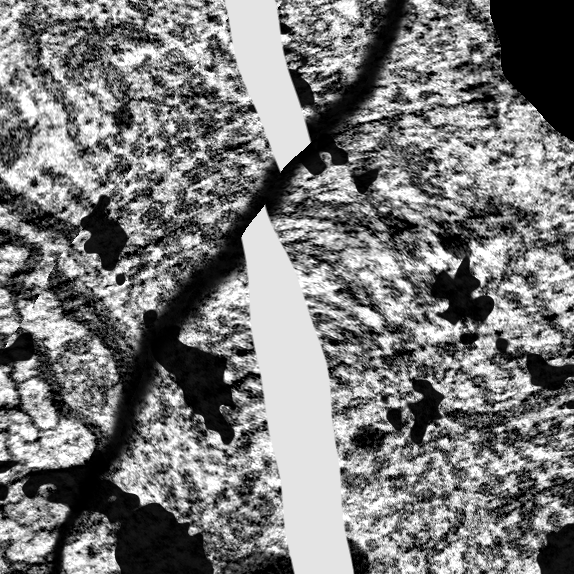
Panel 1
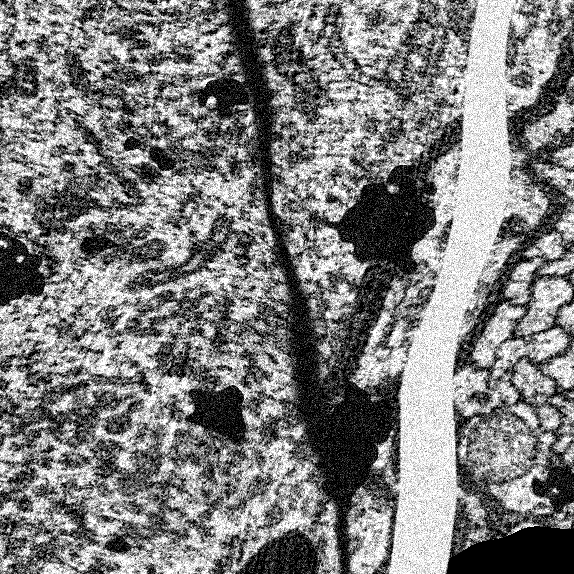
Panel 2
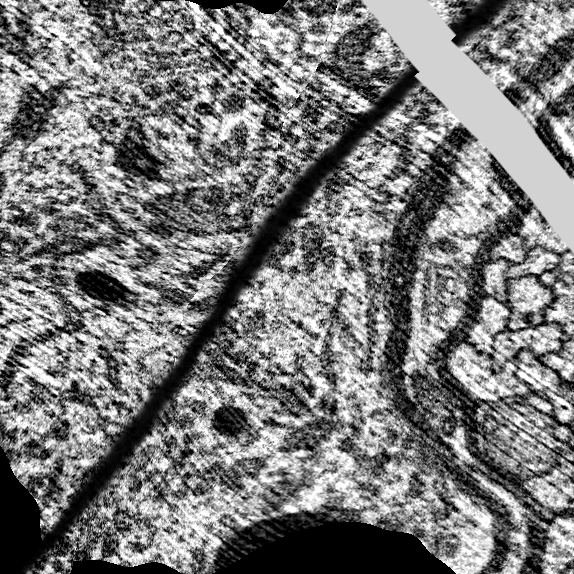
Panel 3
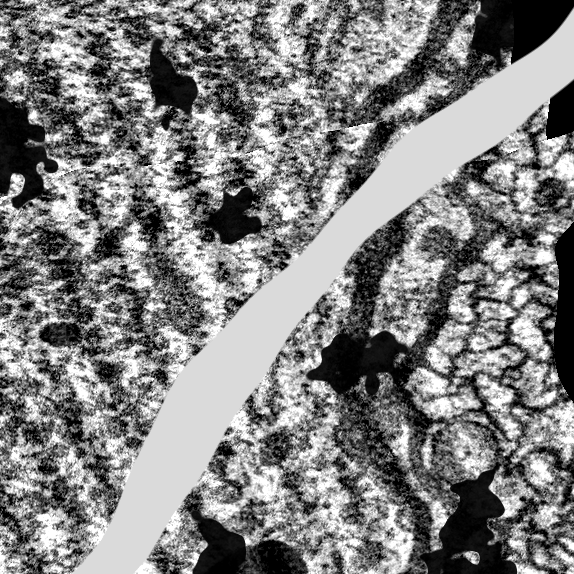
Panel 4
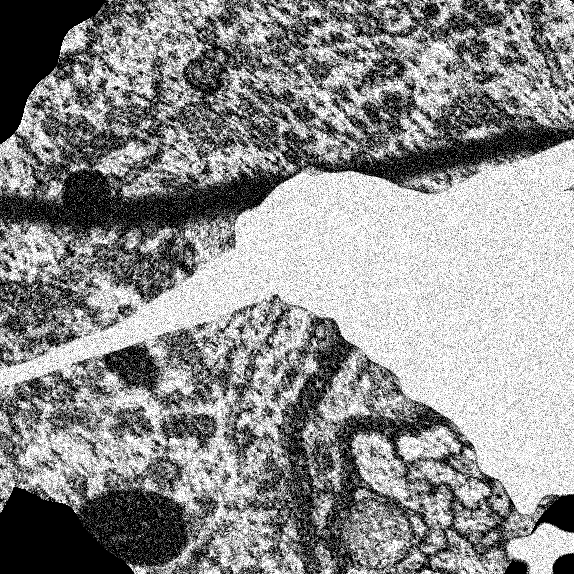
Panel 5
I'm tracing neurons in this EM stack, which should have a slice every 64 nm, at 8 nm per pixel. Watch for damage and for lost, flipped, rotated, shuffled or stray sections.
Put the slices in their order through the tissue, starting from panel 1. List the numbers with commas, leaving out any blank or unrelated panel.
1, 5, 3, 2, 4

